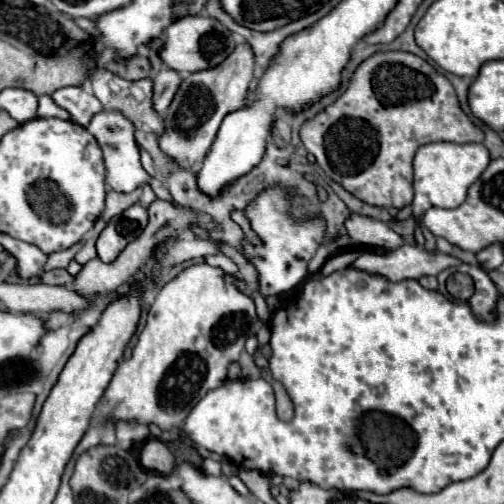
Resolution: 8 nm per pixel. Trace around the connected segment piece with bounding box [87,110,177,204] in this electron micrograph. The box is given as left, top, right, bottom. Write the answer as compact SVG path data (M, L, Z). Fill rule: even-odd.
M101 110L97 112L89 126L87 132L95 136L95 140L99 142L101 150L103 150L103 160L105 160L105 182L107 186L111 186L115 192L133 192L135 188L144 184L149 184L155 192L158 199L167 200L177 204L168 188L159 179L147 176L147 172L141 166L141 156L139 156L139 146L135 140L135 126L129 118L125 118L121 112L117 110Z

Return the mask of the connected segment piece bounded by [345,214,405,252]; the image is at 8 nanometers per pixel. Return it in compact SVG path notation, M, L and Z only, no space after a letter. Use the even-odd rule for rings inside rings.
M353 214L351 218L347 218L345 228L355 244L369 244L387 252L393 252L395 248L401 248L405 244L399 234L395 234L391 228L387 228L385 222L377 218Z

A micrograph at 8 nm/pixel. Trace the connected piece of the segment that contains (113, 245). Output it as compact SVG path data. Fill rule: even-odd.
M133 204L123 214L111 218L97 240L97 256L103 262L113 262L119 252L143 232L147 218L147 210L141 204Z

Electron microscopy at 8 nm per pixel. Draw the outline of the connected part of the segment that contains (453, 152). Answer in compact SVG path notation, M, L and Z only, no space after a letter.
M431 142L417 150L415 166L415 198L413 216L421 218L431 206L457 208L467 198L469 186L483 174L491 156L483 144L455 144L455 142Z

